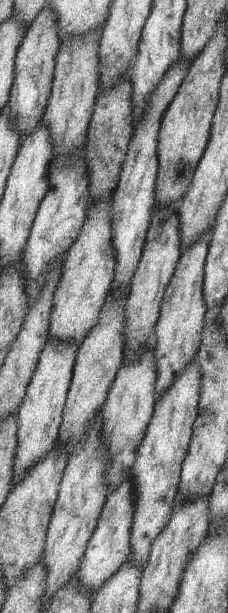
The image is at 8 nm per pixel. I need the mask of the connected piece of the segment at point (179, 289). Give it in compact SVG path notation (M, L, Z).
M209 231L181 256L181 261L178 263L162 301L161 317L157 322L153 342L157 360L157 404L160 397L165 396L165 392L174 386L184 371L194 362L203 343L205 318L209 312L204 296L205 266L211 240L212 231Z

